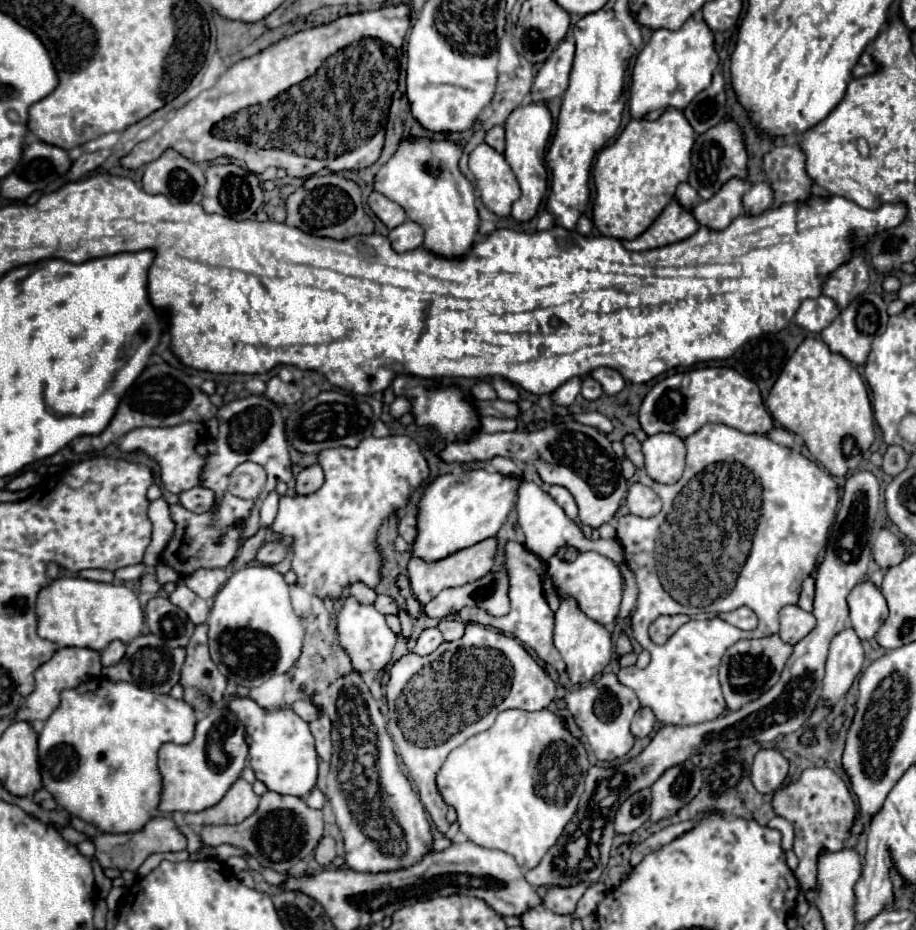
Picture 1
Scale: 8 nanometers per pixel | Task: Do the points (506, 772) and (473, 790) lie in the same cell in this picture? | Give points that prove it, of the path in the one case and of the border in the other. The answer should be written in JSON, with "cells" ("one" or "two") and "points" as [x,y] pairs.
{"cells":"one","points":[[490,785]]}

